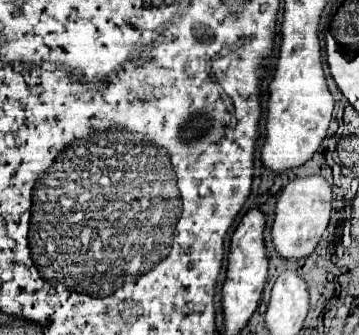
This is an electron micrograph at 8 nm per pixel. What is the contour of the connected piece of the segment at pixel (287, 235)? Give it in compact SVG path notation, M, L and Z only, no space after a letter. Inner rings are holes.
M305 175L291 179L277 199L275 221L271 227L273 245L285 259L301 259L313 253L323 231L327 229L331 215L333 191L323 175Z

